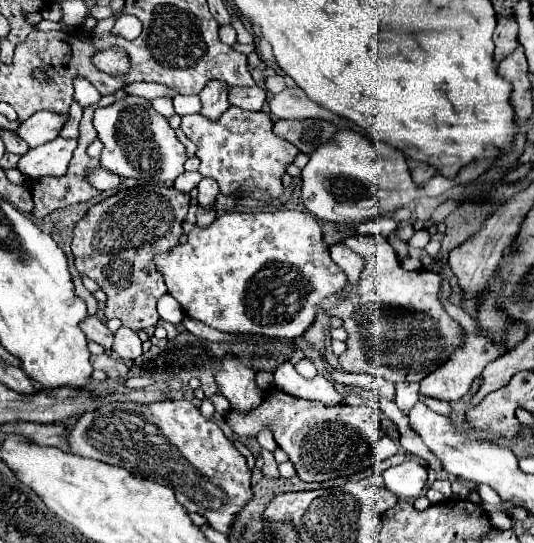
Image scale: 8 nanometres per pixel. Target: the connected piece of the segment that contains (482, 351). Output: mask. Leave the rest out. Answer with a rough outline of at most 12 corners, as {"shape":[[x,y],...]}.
{"shape":[[464,335],[444,367],[420,381],[420,395],[460,401],[504,347]]}

